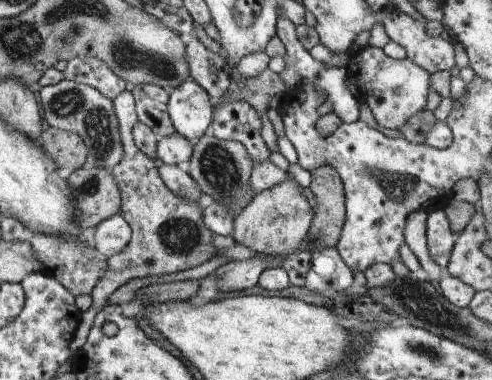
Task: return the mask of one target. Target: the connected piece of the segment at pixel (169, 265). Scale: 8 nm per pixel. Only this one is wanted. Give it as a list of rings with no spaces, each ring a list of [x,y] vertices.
[[[125,90],[113,99],[113,105],[120,125],[125,157],[120,164],[112,167],[109,173],[121,192],[120,214],[131,227],[131,240],[119,254],[106,259],[109,269],[92,289],[93,302],[91,307],[82,313],[82,329],[78,329],[74,345],[70,345],[71,356],[86,343],[96,315],[108,304],[110,296],[120,286],[136,277],[152,277],[192,269],[208,261],[216,253],[216,247],[213,245],[214,234],[205,225],[204,210],[199,203],[191,204],[175,194],[161,177],[157,162],[146,156],[134,141],[133,127],[139,122],[134,96]]]

